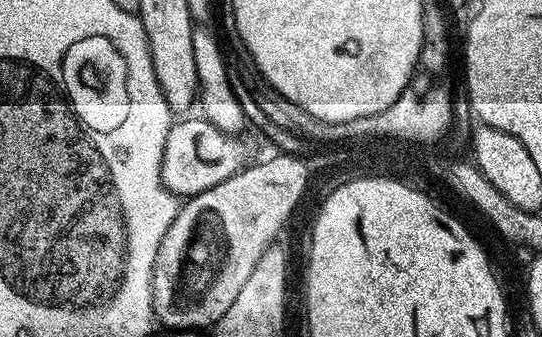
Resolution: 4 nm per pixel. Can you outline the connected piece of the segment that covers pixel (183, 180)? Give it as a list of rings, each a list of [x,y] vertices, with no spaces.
[[[201,115],[187,121],[175,120],[168,131],[168,143],[164,143],[162,182],[184,199],[216,187],[216,183],[224,183],[224,179],[236,175],[247,164],[246,145],[242,139],[225,133]]]

